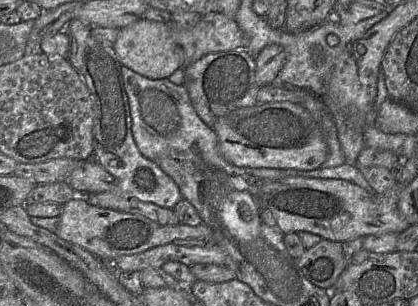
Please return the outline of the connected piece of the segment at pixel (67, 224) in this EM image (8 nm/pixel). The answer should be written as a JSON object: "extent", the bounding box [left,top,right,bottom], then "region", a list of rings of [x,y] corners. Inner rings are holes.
{"extent":[55,197,211,265],"region":[[[75,197],[62,206],[55,235],[82,247],[109,265],[119,256],[141,253],[150,248],[172,243],[174,240],[200,239],[209,242],[211,239],[211,230],[205,224],[159,225],[139,214],[91,205],[83,197]]]}

